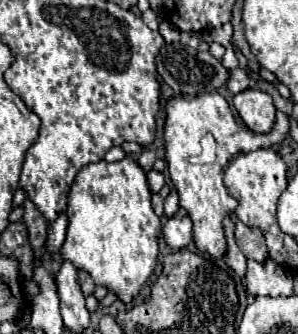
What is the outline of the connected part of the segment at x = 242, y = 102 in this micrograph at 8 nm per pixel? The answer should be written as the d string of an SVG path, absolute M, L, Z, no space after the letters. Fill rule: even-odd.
M257 88L239 92L233 98L233 106L237 108L241 120L247 124L251 132L261 132L261 114L275 114L271 96Z

